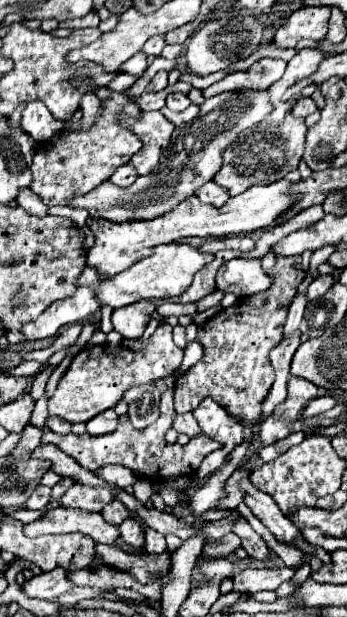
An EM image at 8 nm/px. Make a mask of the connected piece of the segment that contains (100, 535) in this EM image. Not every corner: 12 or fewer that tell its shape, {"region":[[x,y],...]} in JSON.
{"region":[[47,510],[25,526],[27,536],[81,532],[97,544],[121,538],[99,512]]}

